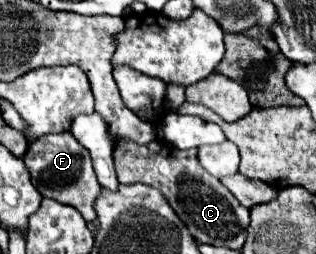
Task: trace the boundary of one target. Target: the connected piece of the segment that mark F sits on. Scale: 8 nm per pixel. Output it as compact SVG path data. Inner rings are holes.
M71 132L43 136L43 138L35 140L35 144L29 144L27 154L23 156L23 162L31 174L35 188L43 196L77 208L87 222L93 222L97 218L95 200L101 192L101 186L95 178L93 160L91 160L89 150L83 148Z

